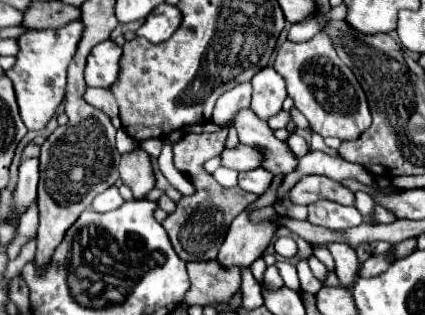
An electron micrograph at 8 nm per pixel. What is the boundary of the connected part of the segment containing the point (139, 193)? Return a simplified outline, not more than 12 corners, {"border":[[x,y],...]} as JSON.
{"border":[[141,148],[121,156],[121,182],[135,200],[155,186],[149,156]]}

